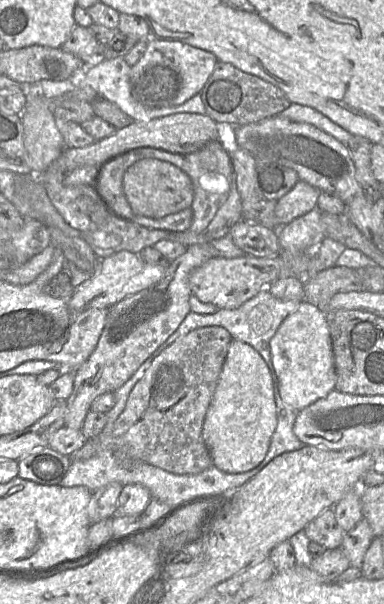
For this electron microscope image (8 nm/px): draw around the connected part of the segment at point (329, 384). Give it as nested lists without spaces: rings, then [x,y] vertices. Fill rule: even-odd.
[[[306,300],[279,326],[269,342],[282,401],[300,411],[335,389],[337,375],[325,312]]]

